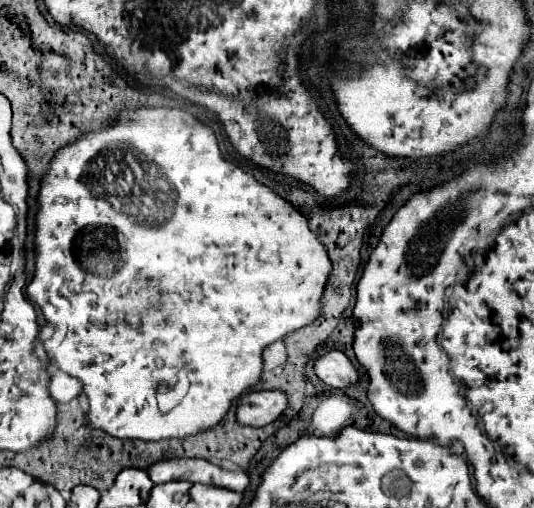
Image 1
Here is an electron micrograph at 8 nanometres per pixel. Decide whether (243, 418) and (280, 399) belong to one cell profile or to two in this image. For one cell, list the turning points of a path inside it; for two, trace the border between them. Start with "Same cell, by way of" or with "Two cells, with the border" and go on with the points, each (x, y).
Same cell, by way of (260, 412), (272, 397)

